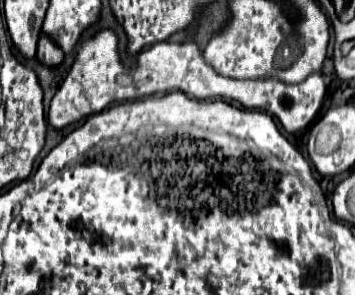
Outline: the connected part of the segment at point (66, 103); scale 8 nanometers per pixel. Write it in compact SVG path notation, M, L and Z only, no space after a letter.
M103 29L97 31L91 39L87 39L75 55L69 75L65 77L61 89L55 93L51 101L49 123L57 129L63 129L69 123L103 111L107 105L115 101L129 101L135 97L143 97L147 93L169 93L173 89L183 91L195 99L229 99L239 101L245 109L263 109L269 115L275 115L287 133L297 133L305 129L315 119L325 95L325 83L319 71L311 73L307 79L295 85L281 83L273 77L255 81L223 77L215 73L211 65L205 61L197 41L161 41L155 45L155 49L143 49L131 62L124 63L119 55L119 39L115 31Z

